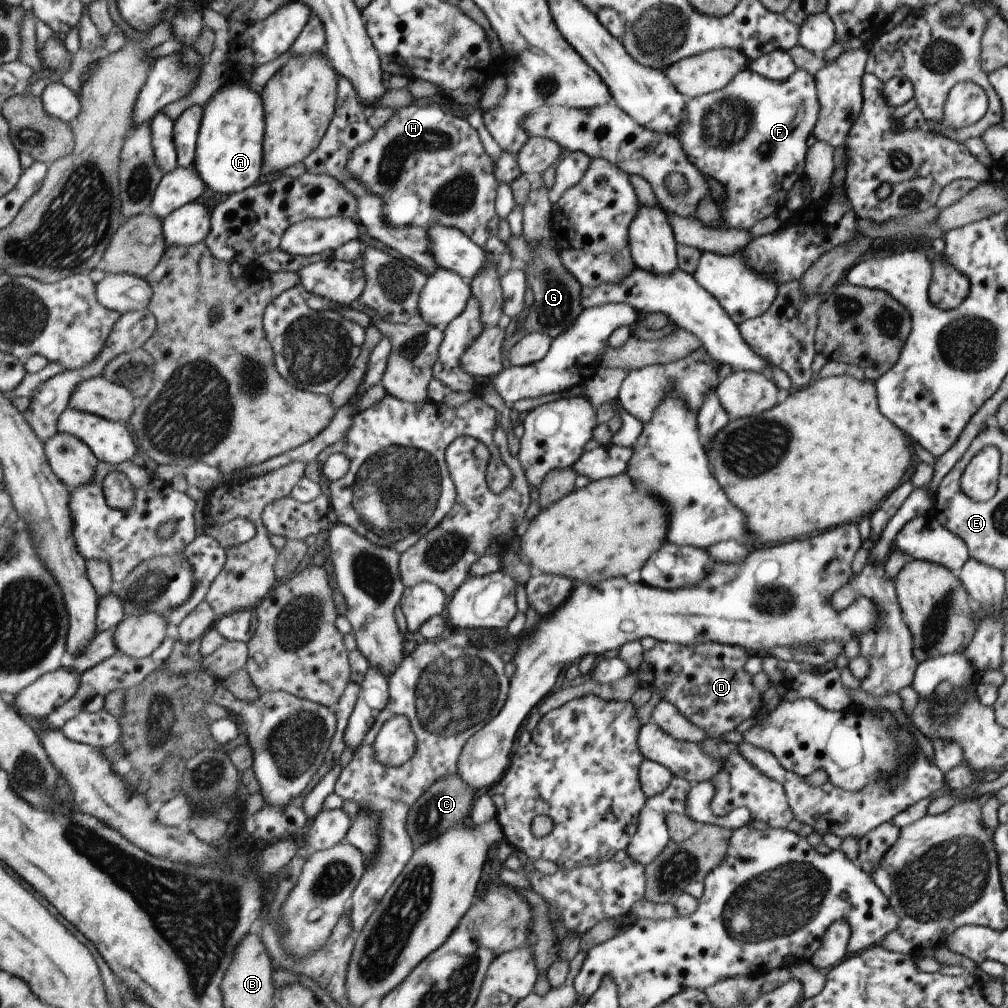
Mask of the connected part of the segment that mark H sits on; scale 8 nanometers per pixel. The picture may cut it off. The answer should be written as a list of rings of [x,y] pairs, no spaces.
[[[409,104],[396,108],[387,123],[379,126],[374,132],[371,140],[359,144],[359,148],[353,150],[347,170],[351,172],[353,179],[363,184],[371,194],[381,198],[383,220],[387,222],[387,226],[413,226],[424,229],[433,224],[453,226],[483,249],[483,242],[497,234],[497,214],[493,208],[497,182],[493,178],[493,164],[483,152],[477,132],[467,124],[467,120],[449,114],[447,108],[436,104]]]

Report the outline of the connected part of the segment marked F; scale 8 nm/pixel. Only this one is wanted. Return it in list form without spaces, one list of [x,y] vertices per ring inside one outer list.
[[[748,68],[739,72],[723,89],[686,99],[683,122],[675,126],[676,139],[685,151],[686,158],[704,176],[722,184],[727,203],[718,208],[720,228],[749,230],[755,222],[771,217],[783,204],[789,188],[803,176],[803,162],[807,152],[807,136],[817,118],[817,101],[813,79],[806,70],[796,68],[789,78],[774,81],[755,74]]]

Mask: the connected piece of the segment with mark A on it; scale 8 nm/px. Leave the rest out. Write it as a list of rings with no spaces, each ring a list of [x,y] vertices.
[[[240,84],[221,86],[206,102],[196,146],[195,170],[206,186],[232,195],[252,187],[265,173],[266,114],[262,94]]]

